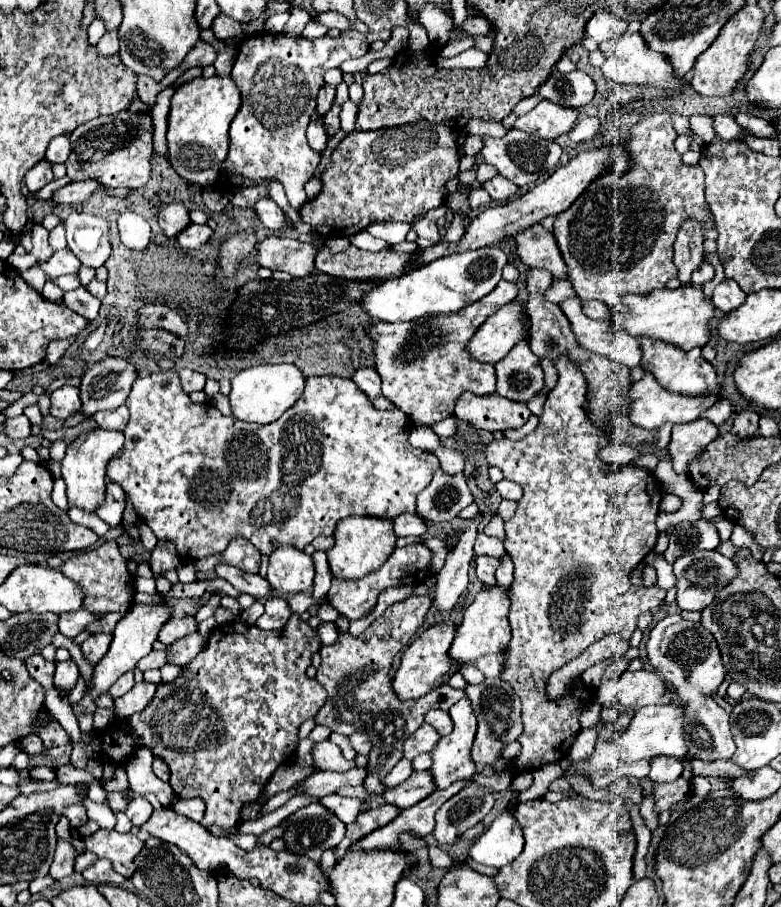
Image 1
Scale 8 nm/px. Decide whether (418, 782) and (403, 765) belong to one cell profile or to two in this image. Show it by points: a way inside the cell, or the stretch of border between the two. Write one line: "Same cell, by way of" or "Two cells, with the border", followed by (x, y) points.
Two cells, with the border (385, 789), (399, 786), (402, 782), (408, 780), (413, 772)

